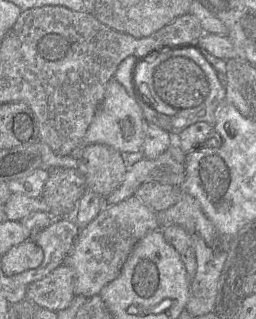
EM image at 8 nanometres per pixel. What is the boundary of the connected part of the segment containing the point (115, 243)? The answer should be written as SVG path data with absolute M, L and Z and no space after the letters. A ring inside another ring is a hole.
M135 195L119 203L105 206L93 221L80 230L72 251L65 259L64 264L70 266L75 271L75 295L85 296L87 298L99 295L104 286L115 280L120 275L125 262L139 240L149 232L159 228L157 212L144 204Z

